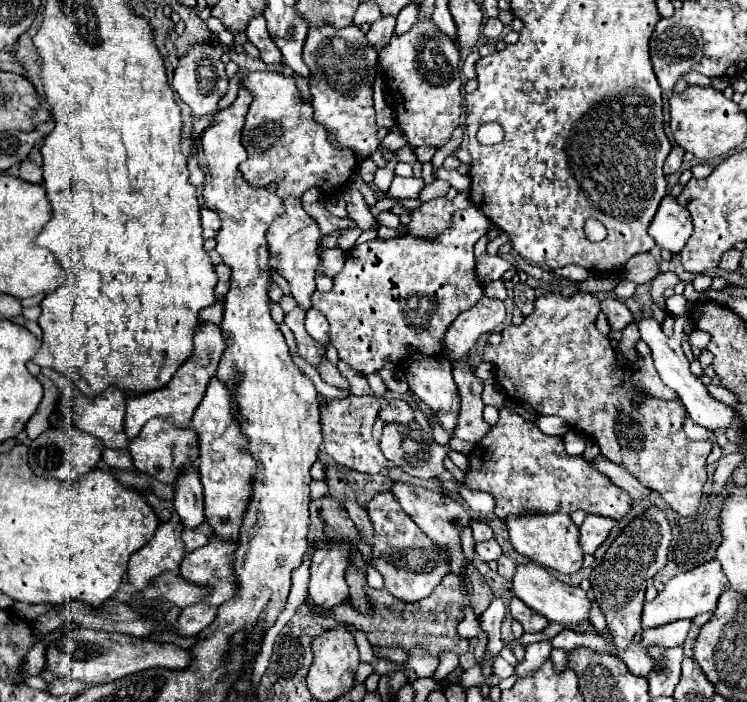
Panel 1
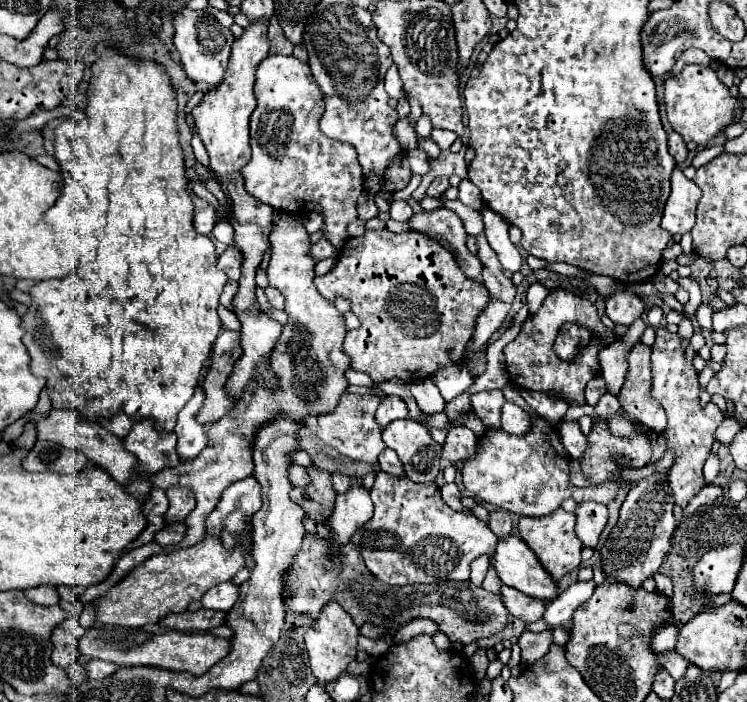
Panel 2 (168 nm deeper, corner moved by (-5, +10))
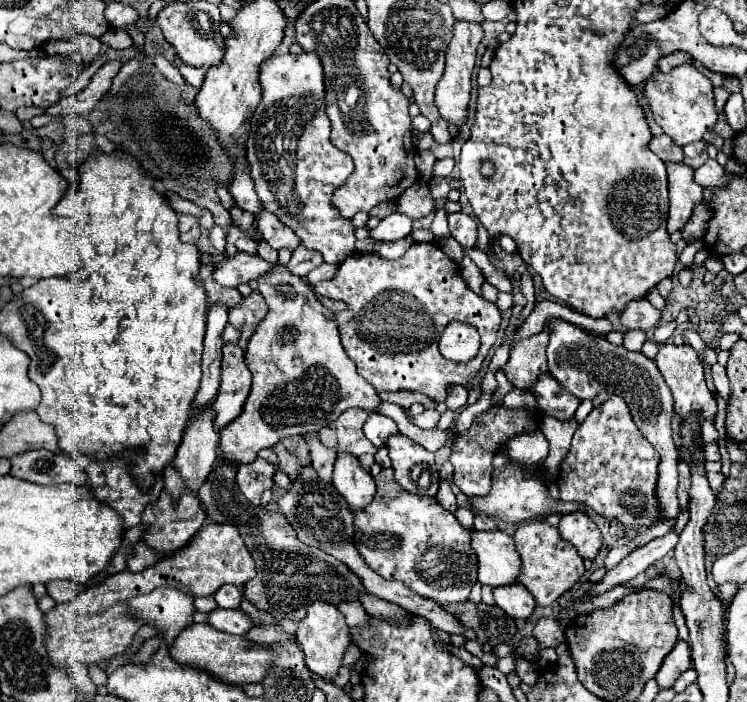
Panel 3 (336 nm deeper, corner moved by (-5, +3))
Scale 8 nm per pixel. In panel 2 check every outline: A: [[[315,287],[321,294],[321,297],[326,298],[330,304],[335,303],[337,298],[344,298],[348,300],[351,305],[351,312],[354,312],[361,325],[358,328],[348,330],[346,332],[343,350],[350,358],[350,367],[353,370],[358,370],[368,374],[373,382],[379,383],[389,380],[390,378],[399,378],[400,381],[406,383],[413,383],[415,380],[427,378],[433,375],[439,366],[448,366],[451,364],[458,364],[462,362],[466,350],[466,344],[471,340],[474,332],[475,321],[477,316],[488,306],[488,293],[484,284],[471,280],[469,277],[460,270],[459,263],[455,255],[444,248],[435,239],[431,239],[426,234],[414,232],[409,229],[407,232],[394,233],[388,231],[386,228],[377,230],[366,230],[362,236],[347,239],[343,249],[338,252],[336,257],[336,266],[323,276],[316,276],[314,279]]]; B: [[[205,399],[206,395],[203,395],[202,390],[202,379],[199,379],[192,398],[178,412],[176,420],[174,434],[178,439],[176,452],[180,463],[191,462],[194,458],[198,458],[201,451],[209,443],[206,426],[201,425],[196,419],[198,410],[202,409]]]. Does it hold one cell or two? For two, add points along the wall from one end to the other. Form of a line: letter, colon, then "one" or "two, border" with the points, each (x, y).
A: one
B: one

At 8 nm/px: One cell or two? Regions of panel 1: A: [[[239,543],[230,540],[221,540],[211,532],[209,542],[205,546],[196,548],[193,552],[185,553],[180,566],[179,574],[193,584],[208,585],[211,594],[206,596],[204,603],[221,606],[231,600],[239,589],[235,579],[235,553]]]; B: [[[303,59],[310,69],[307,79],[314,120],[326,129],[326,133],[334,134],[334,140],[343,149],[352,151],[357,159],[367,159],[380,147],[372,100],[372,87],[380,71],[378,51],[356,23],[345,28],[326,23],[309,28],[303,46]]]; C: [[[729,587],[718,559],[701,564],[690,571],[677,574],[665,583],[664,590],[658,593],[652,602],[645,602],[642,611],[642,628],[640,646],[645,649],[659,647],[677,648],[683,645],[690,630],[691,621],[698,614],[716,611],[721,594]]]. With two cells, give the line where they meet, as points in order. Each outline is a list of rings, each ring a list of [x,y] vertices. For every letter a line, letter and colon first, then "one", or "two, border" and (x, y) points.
A: one
B: one
C: two, border (690, 621), (682, 618), (660, 626), (643, 629)

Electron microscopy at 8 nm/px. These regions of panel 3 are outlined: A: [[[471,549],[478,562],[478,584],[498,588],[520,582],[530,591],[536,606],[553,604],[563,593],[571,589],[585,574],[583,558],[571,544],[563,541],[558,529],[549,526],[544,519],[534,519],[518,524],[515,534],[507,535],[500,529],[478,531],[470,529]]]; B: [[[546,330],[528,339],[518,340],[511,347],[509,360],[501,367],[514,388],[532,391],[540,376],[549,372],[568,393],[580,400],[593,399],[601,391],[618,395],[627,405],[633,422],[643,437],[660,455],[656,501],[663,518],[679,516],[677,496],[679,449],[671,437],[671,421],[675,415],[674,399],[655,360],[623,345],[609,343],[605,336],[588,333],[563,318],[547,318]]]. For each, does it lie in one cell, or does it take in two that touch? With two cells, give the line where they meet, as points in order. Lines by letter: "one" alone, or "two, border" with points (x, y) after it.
A: two, border (512, 536), (519, 558), (517, 575), (519, 581)
B: two, border (547, 330), (548, 342), (545, 355), (548, 371)

